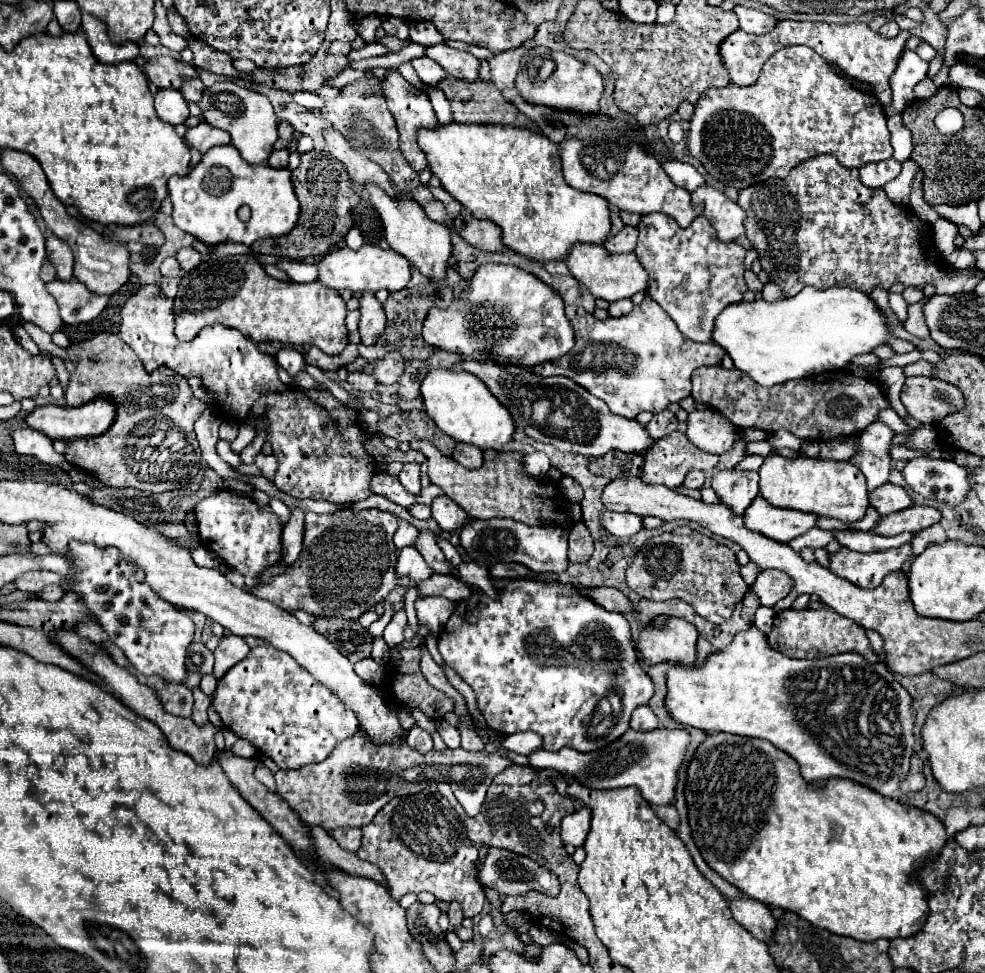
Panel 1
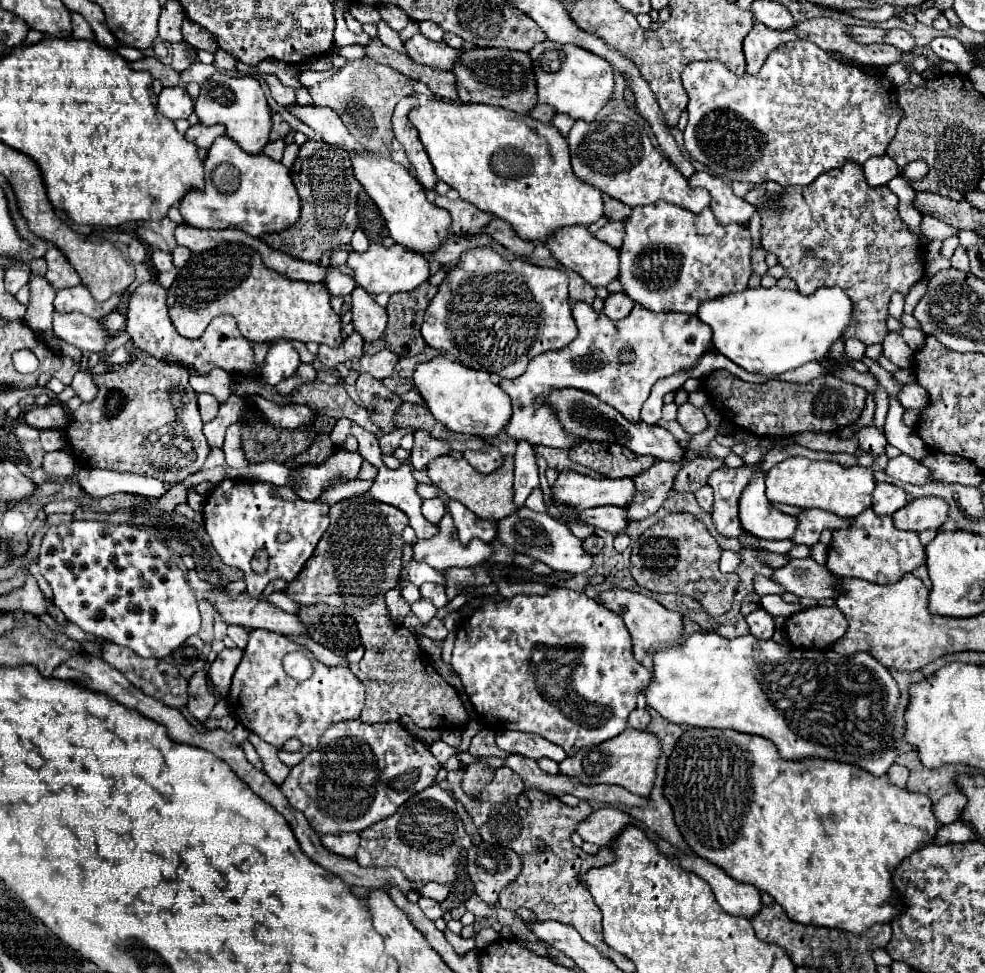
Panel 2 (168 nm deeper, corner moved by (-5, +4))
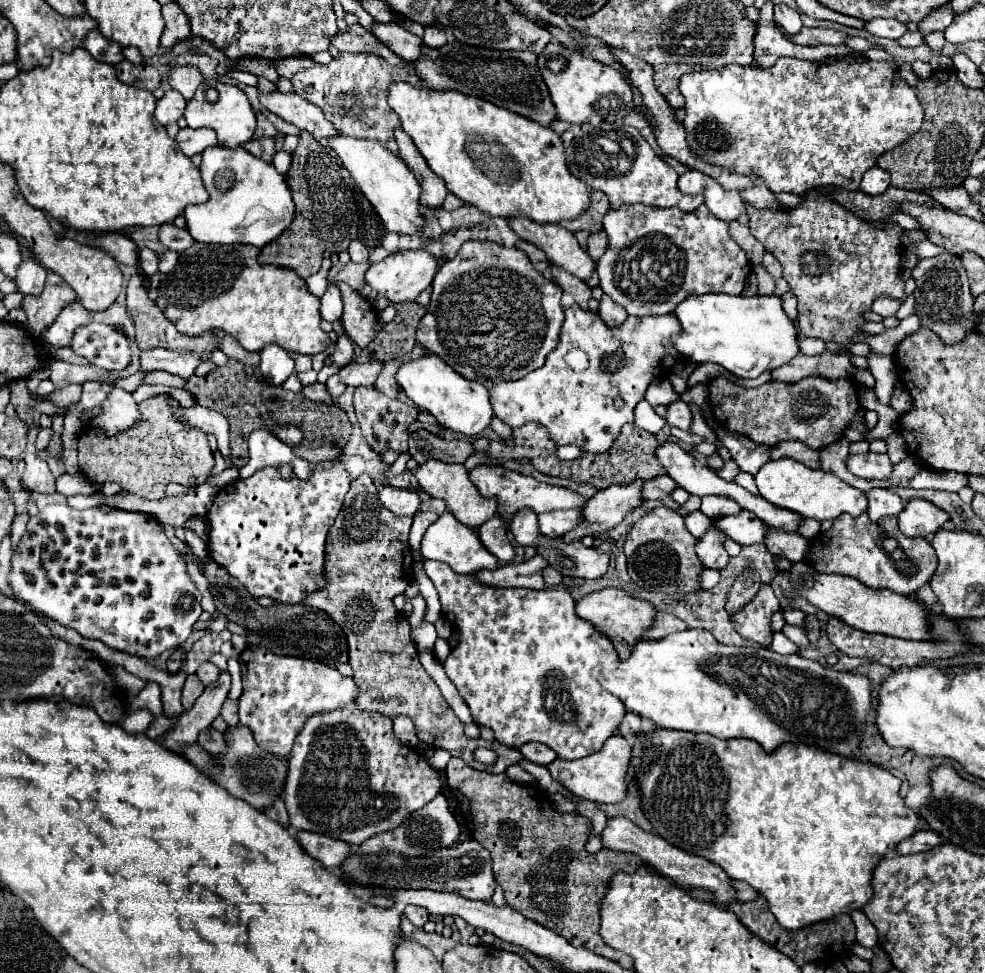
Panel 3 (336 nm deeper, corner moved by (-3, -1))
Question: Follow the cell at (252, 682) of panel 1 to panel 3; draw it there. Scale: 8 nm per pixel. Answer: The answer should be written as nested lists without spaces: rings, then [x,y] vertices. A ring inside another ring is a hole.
[[[247,649],[241,655],[241,667],[243,667],[243,695],[239,701],[241,725],[249,727],[255,733],[255,739],[259,741],[259,745],[263,745],[263,749],[277,753],[281,757],[289,757],[293,741],[299,729],[303,727],[303,721],[307,721],[311,713],[331,711],[349,705],[355,701],[355,693],[359,691],[351,677],[343,677],[337,669],[329,665],[307,661],[301,657],[279,657],[275,653],[267,653],[267,649]]]

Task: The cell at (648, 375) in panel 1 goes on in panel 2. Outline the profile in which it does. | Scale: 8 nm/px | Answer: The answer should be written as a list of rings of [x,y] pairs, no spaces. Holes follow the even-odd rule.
[[[577,302],[573,306],[573,318],[579,334],[569,346],[533,358],[525,374],[499,382],[499,386],[509,394],[513,406],[513,418],[509,420],[505,432],[515,440],[555,448],[571,448],[579,440],[561,428],[549,406],[533,408],[535,396],[549,392],[549,388],[571,386],[587,390],[599,396],[605,404],[611,404],[629,422],[639,422],[641,406],[649,398],[649,392],[657,380],[693,370],[699,358],[713,350],[711,328],[701,324],[697,316],[689,314],[651,312],[641,304],[635,304],[629,316],[611,320],[605,314],[597,314],[589,304]]]

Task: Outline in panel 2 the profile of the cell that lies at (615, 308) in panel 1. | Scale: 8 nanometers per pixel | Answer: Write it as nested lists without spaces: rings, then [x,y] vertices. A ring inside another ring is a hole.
[[[609,294],[609,298],[605,300],[605,314],[611,320],[619,320],[625,318],[633,308],[633,300],[627,294]]]

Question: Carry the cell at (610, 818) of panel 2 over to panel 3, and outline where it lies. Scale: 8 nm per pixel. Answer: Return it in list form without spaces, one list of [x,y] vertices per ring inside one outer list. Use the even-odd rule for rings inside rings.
[[[627,817],[609,819],[607,827],[601,833],[601,841],[603,841],[603,847],[607,847],[607,849],[629,851],[629,853],[639,855],[645,863],[649,863],[653,869],[657,869],[661,875],[665,875],[669,879],[675,879],[679,883],[693,885],[693,887],[703,887],[703,889],[715,893],[717,905],[721,905],[721,907],[727,907],[731,901],[737,901],[735,891],[731,889],[731,879],[727,877],[727,873],[719,865],[715,865],[715,863],[711,863],[703,857],[697,857],[697,855],[691,855],[691,853],[685,853],[685,851],[673,847],[663,837],[659,837],[655,833],[649,833],[649,831],[643,831],[641,827],[631,823]]]

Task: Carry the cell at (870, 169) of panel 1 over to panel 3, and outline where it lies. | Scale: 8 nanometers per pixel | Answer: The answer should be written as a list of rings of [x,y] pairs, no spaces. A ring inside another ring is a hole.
[[[871,167],[861,181],[861,191],[867,195],[879,195],[889,187],[889,173],[879,169],[879,167]]]

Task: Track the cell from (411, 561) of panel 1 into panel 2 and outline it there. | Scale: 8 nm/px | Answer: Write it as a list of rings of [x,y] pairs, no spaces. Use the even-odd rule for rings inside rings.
[[[445,514],[439,522],[439,534],[433,540],[419,540],[413,546],[413,560],[425,562],[443,572],[451,566],[479,566],[489,560],[491,552],[493,548],[483,540],[471,540],[469,546],[461,546],[453,528],[453,520],[449,514]]]

